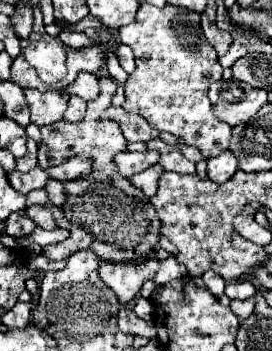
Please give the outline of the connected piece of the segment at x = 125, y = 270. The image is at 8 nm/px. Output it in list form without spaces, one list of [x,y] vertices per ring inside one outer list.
[[[149,259],[143,265],[123,265],[123,263],[103,263],[99,267],[101,281],[117,295],[119,303],[129,303],[141,289],[141,285],[151,279],[159,269],[157,259]]]

